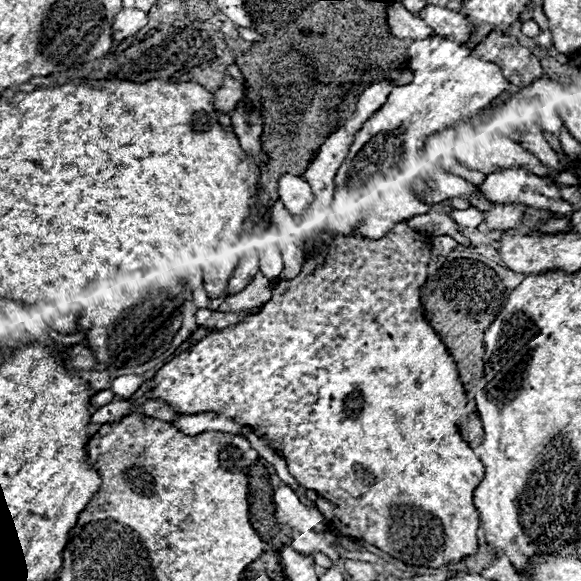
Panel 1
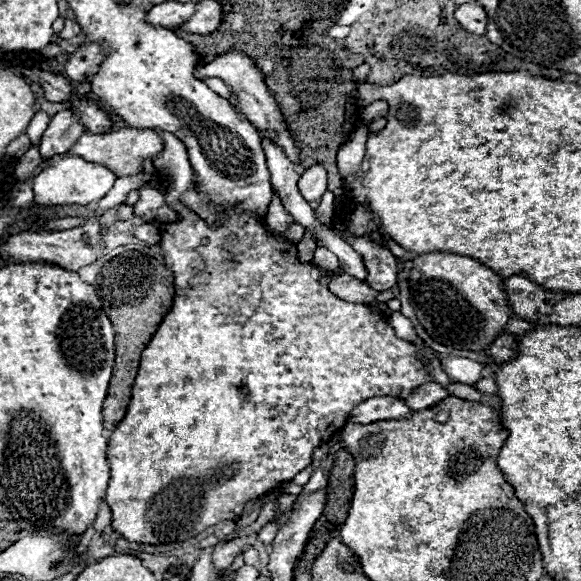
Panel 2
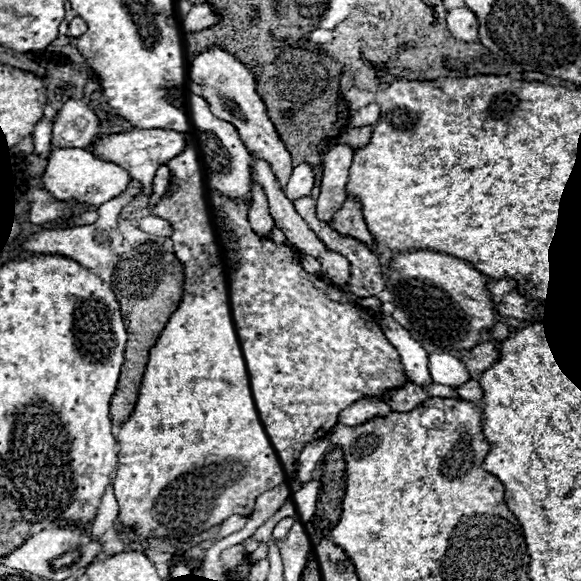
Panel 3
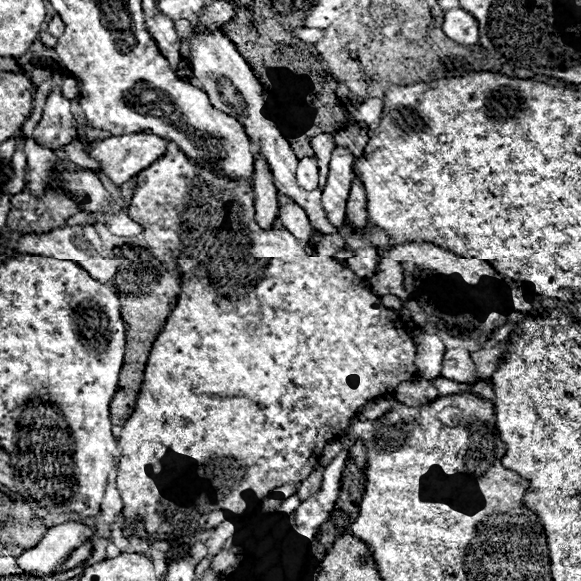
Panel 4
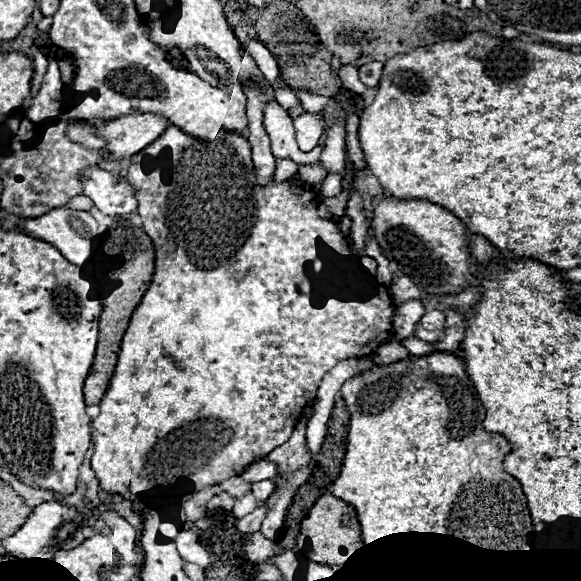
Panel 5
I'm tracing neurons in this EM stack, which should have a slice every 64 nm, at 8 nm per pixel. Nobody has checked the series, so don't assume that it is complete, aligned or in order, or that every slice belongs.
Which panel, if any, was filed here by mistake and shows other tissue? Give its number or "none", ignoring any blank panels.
none

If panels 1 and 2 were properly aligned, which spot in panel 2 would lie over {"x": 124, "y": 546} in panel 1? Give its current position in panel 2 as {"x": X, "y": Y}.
{"x": 477, "y": 533}

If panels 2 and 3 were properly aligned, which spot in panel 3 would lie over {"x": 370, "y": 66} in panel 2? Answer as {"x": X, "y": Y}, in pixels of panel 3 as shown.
{"x": 362, "y": 68}

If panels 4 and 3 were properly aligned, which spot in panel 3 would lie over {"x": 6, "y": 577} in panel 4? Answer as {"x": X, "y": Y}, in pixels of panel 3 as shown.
{"x": 0, "y": 576}

